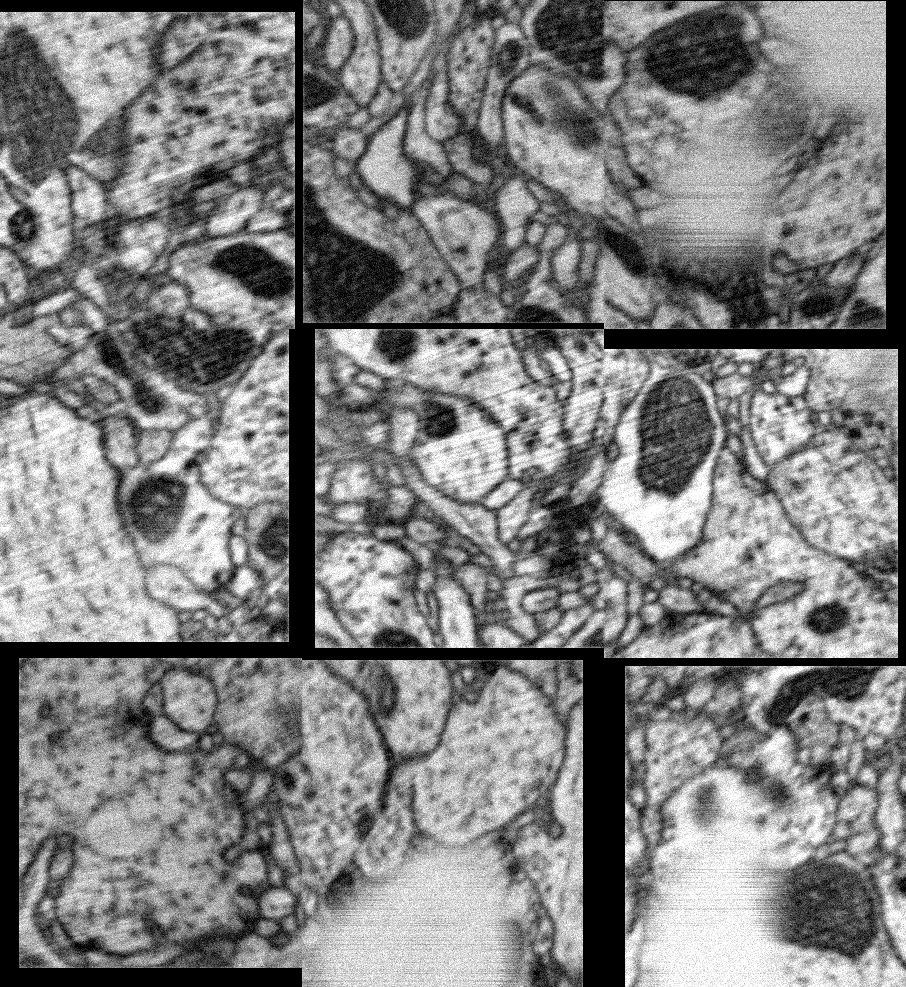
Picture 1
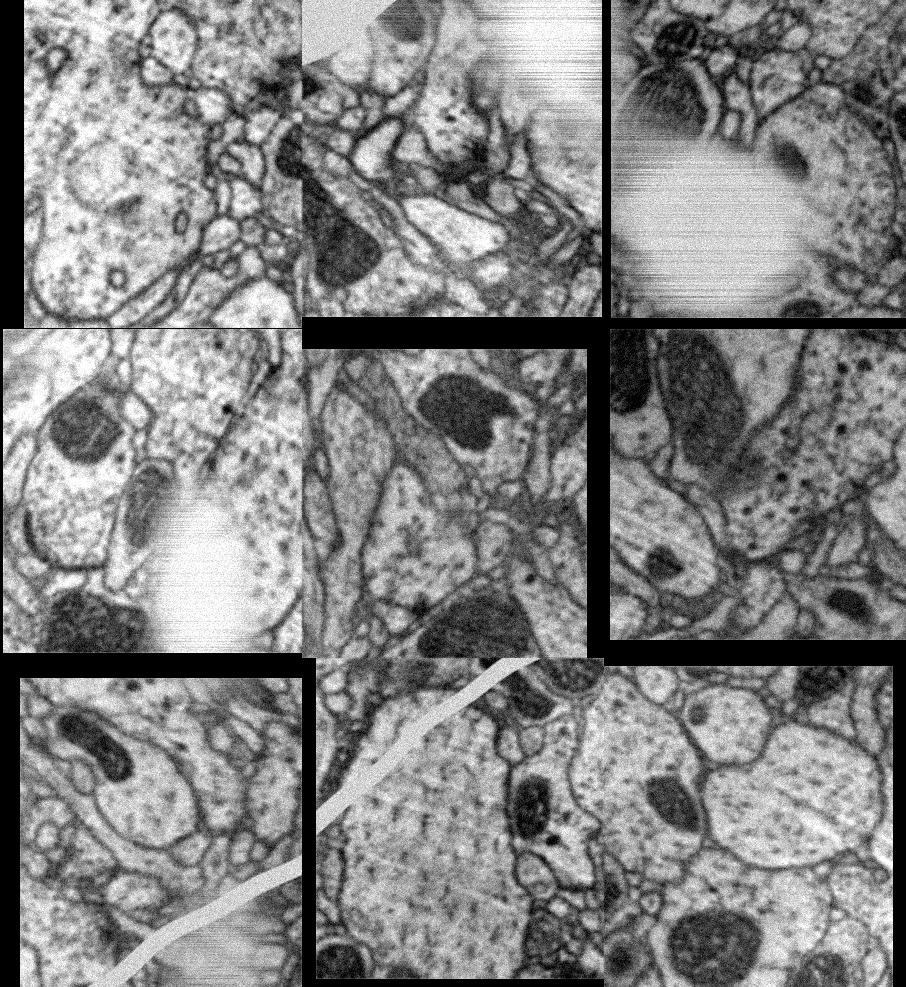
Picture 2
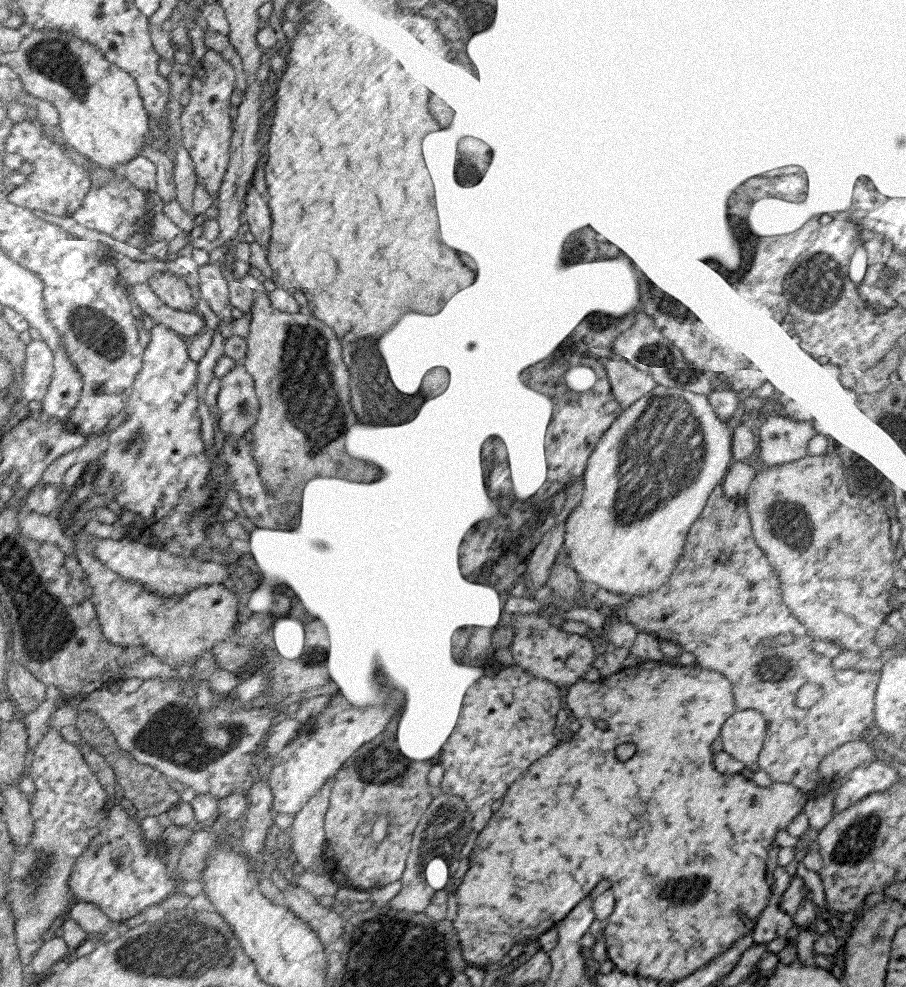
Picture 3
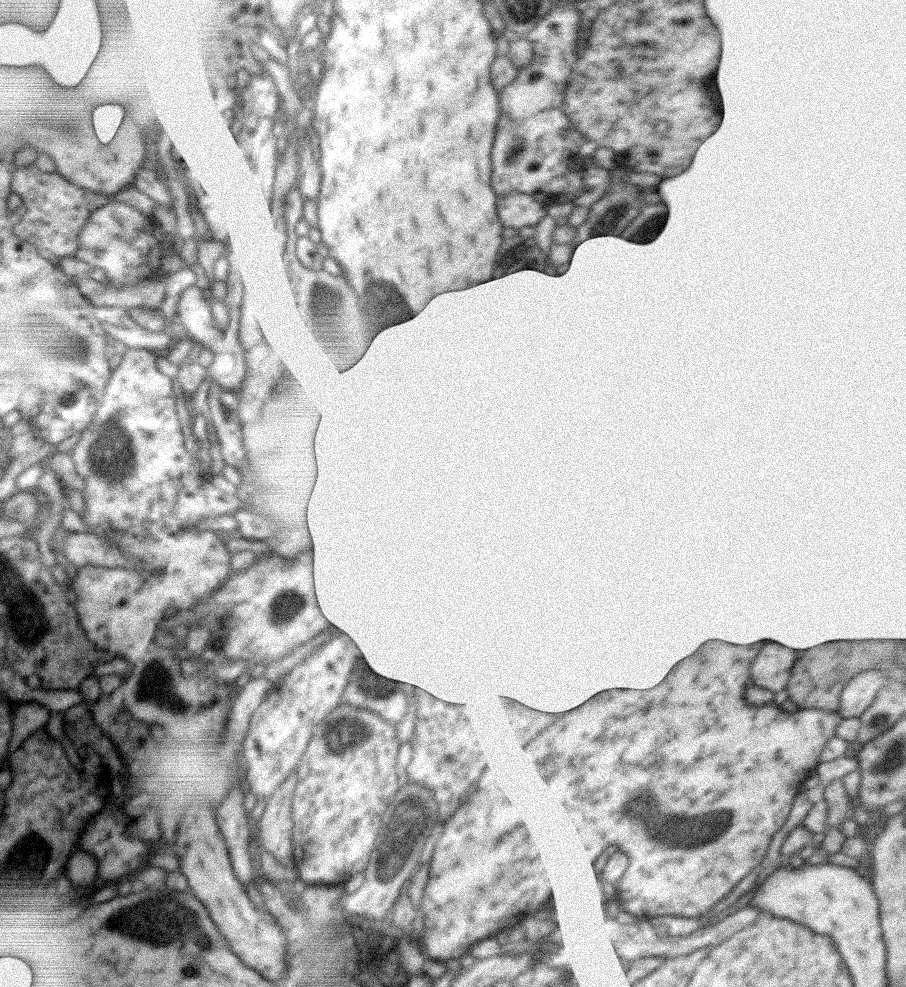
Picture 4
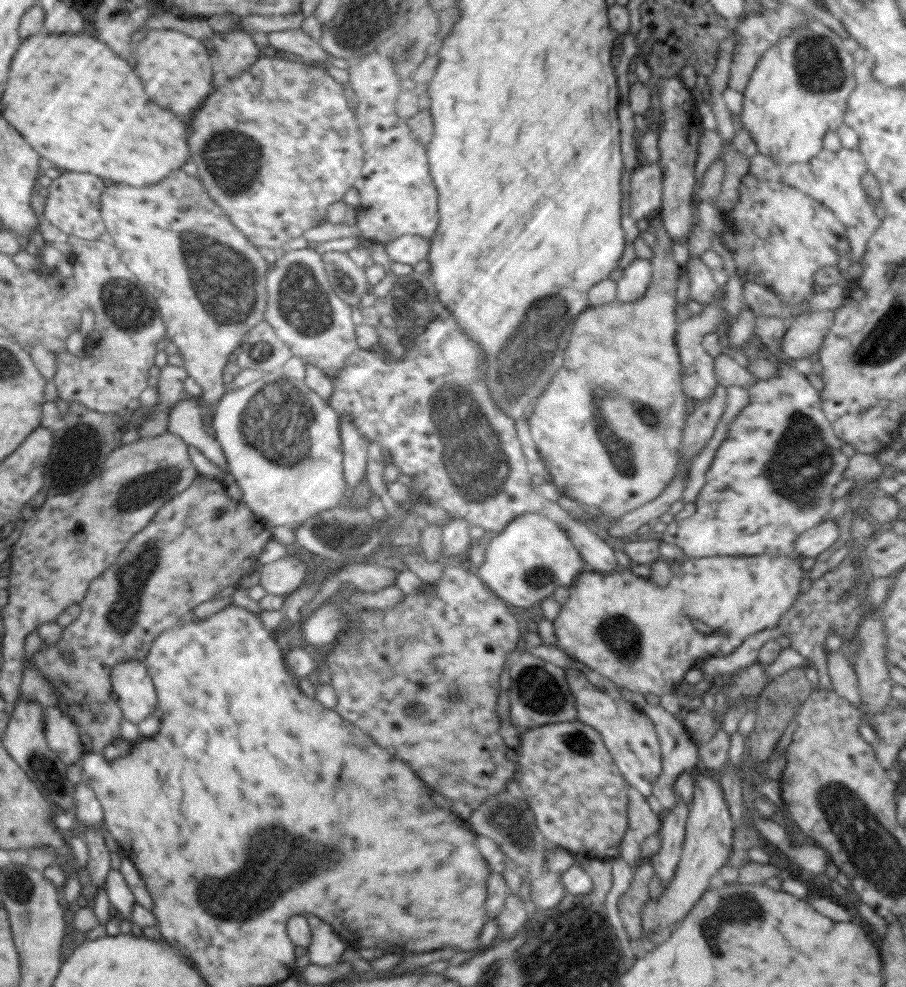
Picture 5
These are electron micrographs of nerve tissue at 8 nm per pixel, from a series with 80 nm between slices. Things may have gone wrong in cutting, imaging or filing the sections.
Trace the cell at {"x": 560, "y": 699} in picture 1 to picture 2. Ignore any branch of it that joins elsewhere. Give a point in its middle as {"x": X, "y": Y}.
{"x": 870, "y": 734}

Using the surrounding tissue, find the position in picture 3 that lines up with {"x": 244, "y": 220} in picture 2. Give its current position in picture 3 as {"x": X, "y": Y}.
{"x": 800, "y": 914}

